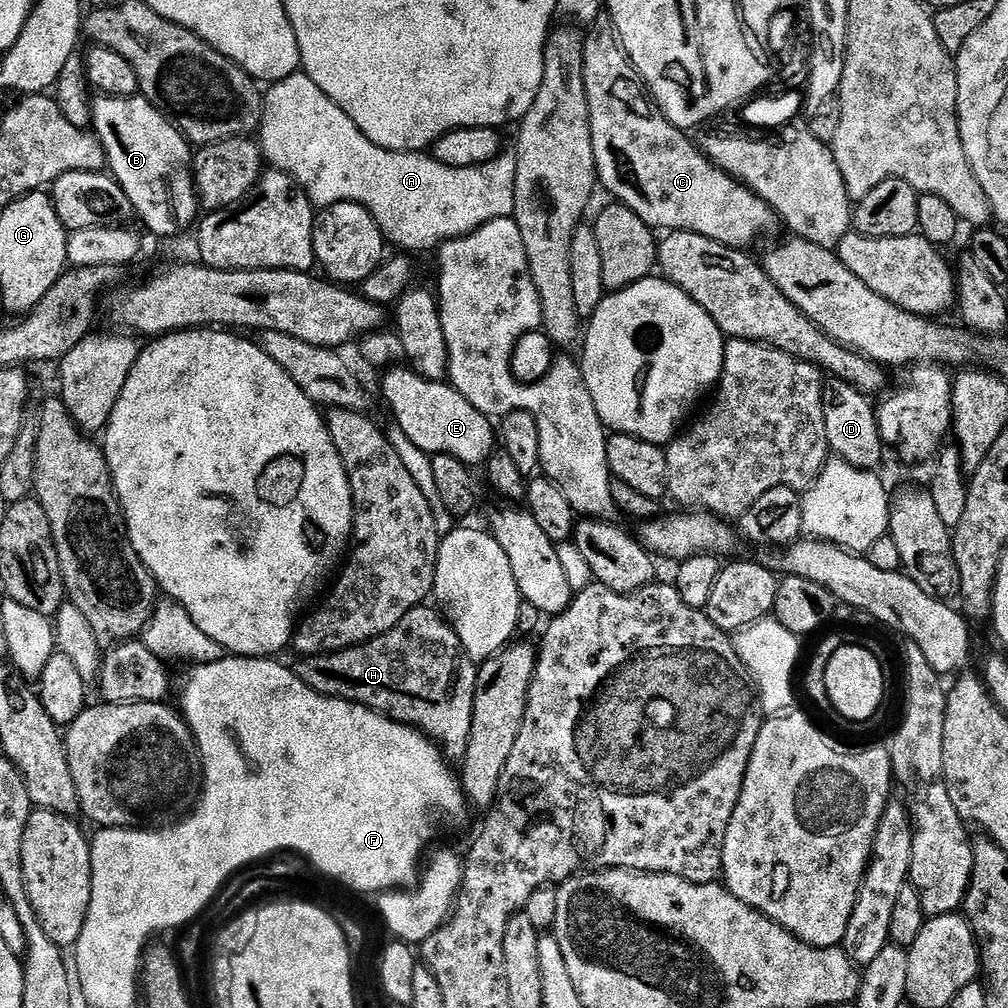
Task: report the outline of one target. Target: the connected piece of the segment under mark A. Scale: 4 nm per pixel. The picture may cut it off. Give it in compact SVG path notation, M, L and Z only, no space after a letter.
M296 70L293 76L284 76L277 84L268 88L264 105L260 108L260 140L258 148L269 160L273 169L286 173L316 203L316 206L336 204L339 200L349 200L361 204L372 216L379 235L389 245L397 244L397 249L422 248L426 244L437 245L453 236L461 236L473 228L497 219L496 188L487 167L459 168L446 166L432 159L431 155L416 150L395 152L372 144L359 130L347 114L335 102L326 98L314 82L303 71Z

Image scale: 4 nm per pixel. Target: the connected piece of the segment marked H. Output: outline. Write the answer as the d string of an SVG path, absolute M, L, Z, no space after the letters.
M429 608L401 611L397 624L389 623L372 639L352 648L323 652L321 656L300 656L294 664L297 678L324 696L361 704L436 738L448 720L448 711L454 708L458 660L448 649L450 629L447 623Z

